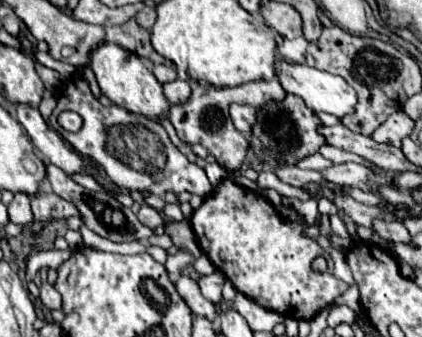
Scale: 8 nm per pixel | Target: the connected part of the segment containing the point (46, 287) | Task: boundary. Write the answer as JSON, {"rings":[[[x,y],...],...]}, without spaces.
{"rings":[[[45,282],[41,288],[39,288],[39,296],[41,296],[41,302],[49,308],[49,310],[61,310],[61,294],[55,290],[55,286],[51,286],[49,282]]]}

